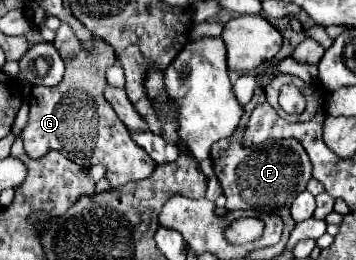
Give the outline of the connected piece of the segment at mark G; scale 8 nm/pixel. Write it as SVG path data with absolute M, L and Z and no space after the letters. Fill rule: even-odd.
M61 23L53 45L61 53L75 53L75 59L65 61L67 69L59 85L33 87L29 101L29 121L21 133L25 153L31 159L39 159L47 151L55 149L83 167L101 163L107 167L107 179L111 181L111 189L121 187L129 181L149 177L157 163L139 145L133 143L129 129L123 125L123 121L119 121L119 117L103 97L103 89L107 85L105 69L115 63L113 49L105 41L95 39L93 55L87 55L81 49L75 33L65 23Z

